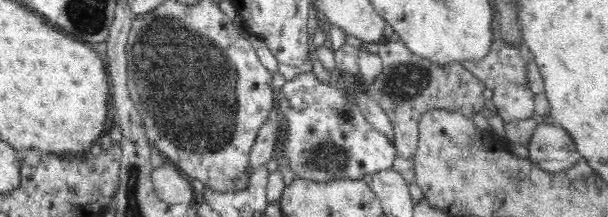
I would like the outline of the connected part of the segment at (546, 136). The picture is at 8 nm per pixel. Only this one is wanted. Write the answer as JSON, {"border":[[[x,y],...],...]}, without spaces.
{"border":[[[544,121],[533,126],[525,147],[526,162],[546,173],[565,171],[582,158],[571,135],[556,123]]]}

